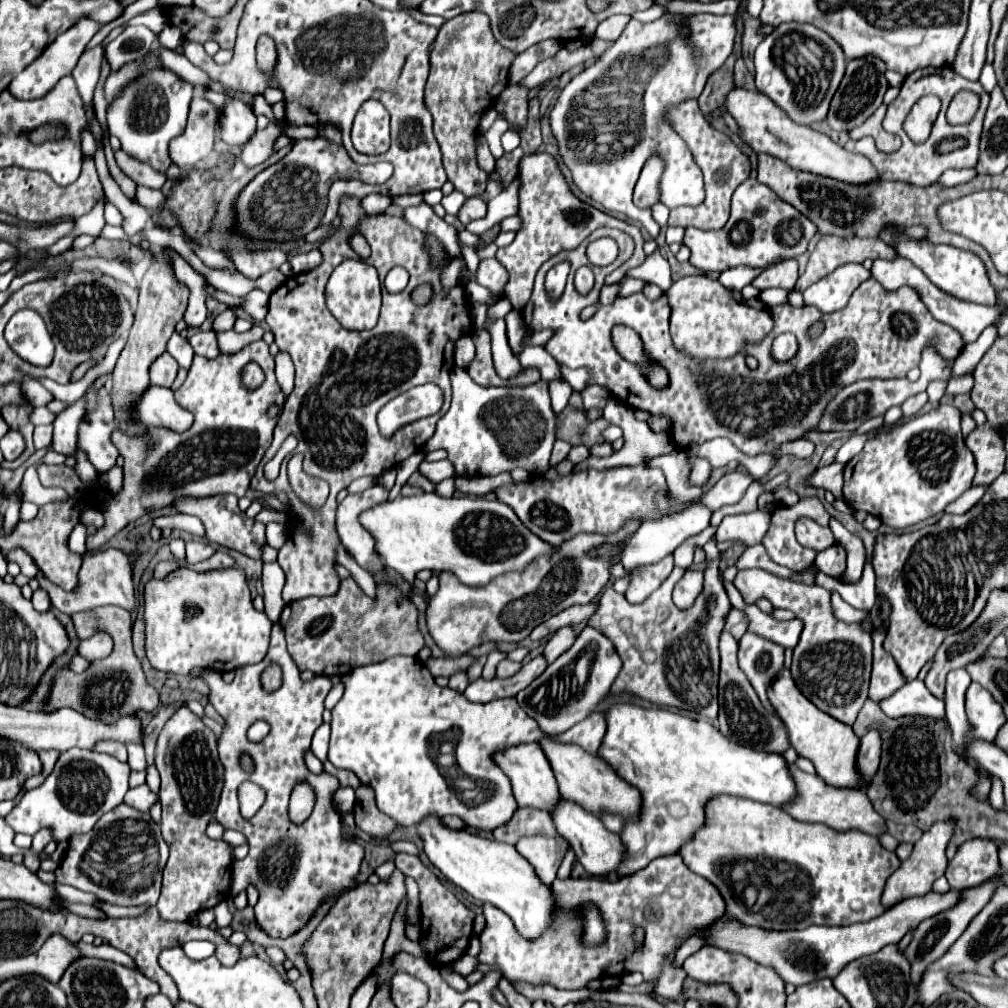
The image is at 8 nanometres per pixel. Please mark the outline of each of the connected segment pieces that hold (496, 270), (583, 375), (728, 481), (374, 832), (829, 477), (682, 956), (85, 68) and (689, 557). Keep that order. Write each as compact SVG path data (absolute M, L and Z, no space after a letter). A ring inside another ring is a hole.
M498 259L480 260L477 271L472 275L476 282L494 293L494 301L504 297L504 285L508 283L508 271L498 263Z
M560 365L560 371L562 371L562 377L572 385L574 391L582 391L588 387L588 381L590 381L590 373L586 369L582 371L574 371L574 369L568 369L566 365Z
M738 471L726 473L708 493L702 495L704 503L708 503L708 507L712 507L712 511L716 511L724 505L734 505L744 497L744 493L752 481L754 479L748 473L738 473Z
M360 785L356 789L356 805L354 805L354 813L356 813L356 825L370 833L372 837L382 837L386 839L394 829L396 823L392 819L388 819L388 815L384 815L374 801L372 789Z
M832 463L828 467L818 467L806 481L808 487L822 487L826 491L832 491L836 499L843 499L843 471L845 465L842 463Z
M696 937L691 938L680 949L678 949L674 959L674 964L676 966L682 966L687 957L697 952L703 946L705 946L704 940Z
M92 47L86 49L76 65L76 69L72 71L72 77L78 85L78 91L86 103L86 113L88 113L88 121L92 119L92 111L90 111L90 103L92 103L92 95L94 95L94 87L98 83L100 77L100 59L102 59L102 49Z
M707 527L702 533L688 538L674 552L674 565L687 569L693 562L693 555L696 548L702 548L715 534L717 528Z

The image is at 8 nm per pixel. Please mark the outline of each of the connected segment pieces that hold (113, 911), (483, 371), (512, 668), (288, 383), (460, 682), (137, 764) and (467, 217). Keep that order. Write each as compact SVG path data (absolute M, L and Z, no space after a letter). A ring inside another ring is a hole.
M96 903L96 907L100 911L106 913L106 917L126 917L126 915L140 915L146 907L136 907L136 909L130 909L130 907L114 907L114 905L108 905L108 903Z
M476 331L474 333L474 345L476 345L476 355L472 363L468 365L468 375L478 383L478 385L512 385L512 379L502 379L498 377L494 363L492 363L492 353L490 353L490 335L488 331Z
M502 659L496 665L496 675L498 677L508 677L508 675L514 675L520 667L522 667L522 663L516 663L516 661L510 661L510 659Z
M278 353L276 355L276 379L286 395L290 395L294 387L294 365L288 353Z
M458 671L458 673L454 673L454 675L450 677L450 687L456 689L456 691L460 691L460 693L468 687L468 683L470 683L470 681L468 681L468 675L466 675L464 671Z
M126 743L128 749L128 764L134 771L146 769L146 756L143 746L140 743Z
M470 197L466 199L466 203L462 205L462 209L458 211L458 219L466 225L474 219L482 219L486 217L486 203L480 197Z

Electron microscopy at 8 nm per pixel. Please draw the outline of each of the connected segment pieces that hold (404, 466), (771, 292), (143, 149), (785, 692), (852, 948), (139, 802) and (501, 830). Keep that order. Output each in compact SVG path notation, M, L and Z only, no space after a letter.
M417 451L408 459L396 465L397 478L394 487L389 492L388 501L392 501L400 494L402 487L407 482L410 475L418 470L423 460L423 454Z
M771 288L761 292L760 300L762 300L767 306L781 305L786 302L786 297L790 291L780 289L780 288Z
M158 67L144 71L132 83L128 83L118 97L106 109L106 121L110 135L118 137L122 143L122 151L150 163L158 171L166 171L172 163L168 159L168 143L184 131L184 123L188 117L188 103L192 101L194 87L180 79L174 71Z
M784 667L780 669L780 675L776 675L768 687L768 699L774 707L776 715L784 721L790 745L798 751L800 757L806 757L814 763L816 773L834 787L862 787L866 789L866 783L870 779L864 779L856 771L856 751L860 745L860 739L852 733L852 727L840 723L838 719L832 719L830 715L824 715L814 703L810 703L794 685L794 679L790 671Z
M948 891L948 893L926 893L924 897L910 897L910 899L904 899L902 903L894 905L892 909L884 911L882 915L870 919L868 923L856 923L856 925L848 925L848 927L824 927L824 925L812 925L804 931L764 931L764 929L758 929L758 927L740 927L740 923L728 923L724 919L720 919L720 923L716 923L716 927L712 927L712 931L702 931L698 937L706 937L710 945L718 945L722 947L724 951L732 951L732 953L742 953L742 955L748 955L750 959L754 959L756 963L762 963L762 965L772 965L778 975L786 981L786 983L792 983L792 985L804 985L804 983L812 983L816 979L824 979L824 977L836 977L848 963L860 959L860 957L866 957L866 955L872 955L872 953L878 953L884 945L890 945L890 943L900 943L900 939L908 933L908 931L914 931L924 919L930 919L942 911L948 911L952 909L956 903L960 901L960 891Z
M140 785L140 787L130 789L130 791L126 793L126 799L124 799L124 801L126 801L128 805L140 809L140 811L148 811L150 805L152 805L156 799L158 799L158 795L154 795L154 793L148 789L148 785Z
M518 807L510 821L506 821L504 825L492 831L496 841L508 843L508 845L516 845L516 841L522 835L530 835L530 833L556 835L556 829L552 827L552 821L548 819L546 811L540 811L534 807Z

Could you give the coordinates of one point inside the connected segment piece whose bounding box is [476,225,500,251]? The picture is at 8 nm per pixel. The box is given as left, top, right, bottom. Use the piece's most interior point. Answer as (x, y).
(487, 237)

